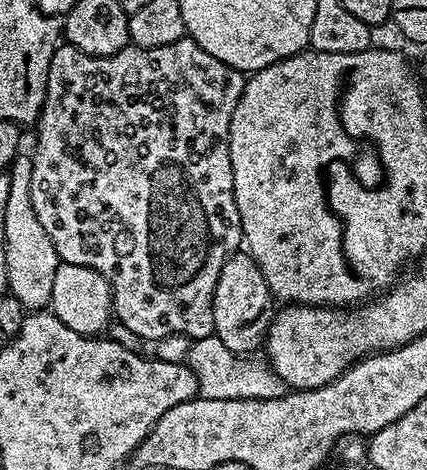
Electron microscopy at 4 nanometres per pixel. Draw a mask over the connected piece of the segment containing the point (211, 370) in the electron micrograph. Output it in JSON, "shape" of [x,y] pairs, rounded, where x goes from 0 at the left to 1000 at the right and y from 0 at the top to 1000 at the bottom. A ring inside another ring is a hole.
{"shape":[[[480,715],[452,726],[433,762],[436,777],[459,796],[464,843],[536,851],[635,851],[670,840],[674,821],[621,768],[557,760],[534,745],[511,715]]]}

